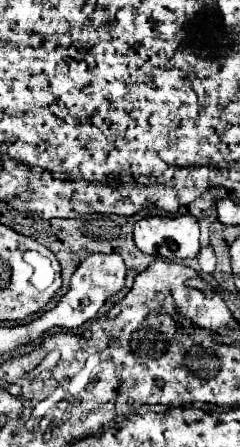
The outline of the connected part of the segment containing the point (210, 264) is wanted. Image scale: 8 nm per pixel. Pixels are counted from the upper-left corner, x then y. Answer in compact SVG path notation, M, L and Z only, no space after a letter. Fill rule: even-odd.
M206 246L206 248L200 250L198 260L200 260L200 268L202 268L202 272L206 272L206 274L212 274L212 272L214 272L216 256L214 256L214 250L212 250L210 246Z

